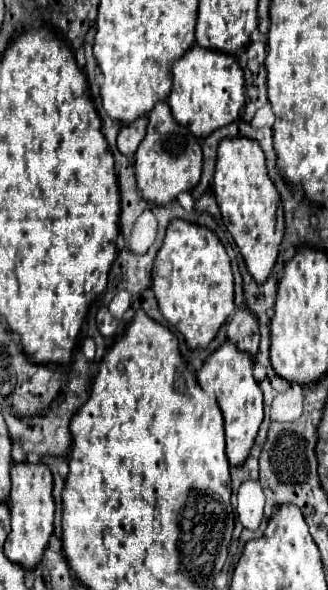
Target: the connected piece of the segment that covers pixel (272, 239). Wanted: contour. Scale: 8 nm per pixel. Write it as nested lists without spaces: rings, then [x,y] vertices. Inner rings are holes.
[[[240,137],[220,143],[212,191],[218,201],[222,221],[240,249],[248,273],[256,279],[256,283],[264,283],[280,251],[280,241],[284,235],[284,215],[280,195],[266,171],[266,157],[256,141]]]

